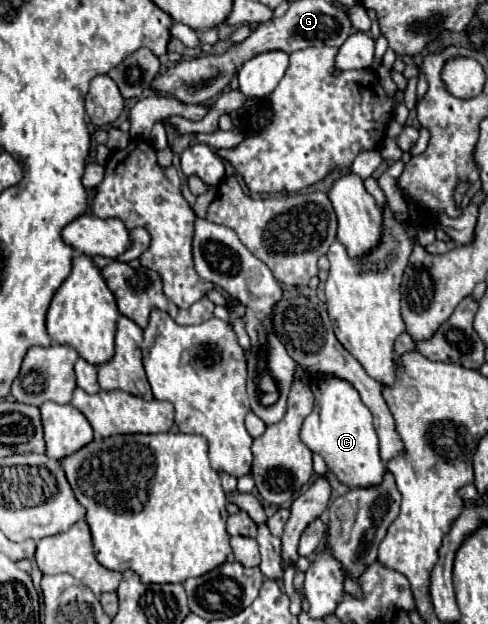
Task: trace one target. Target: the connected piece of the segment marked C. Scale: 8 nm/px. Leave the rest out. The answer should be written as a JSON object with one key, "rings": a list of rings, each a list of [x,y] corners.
{"rings":[[[305,371],[301,381],[313,391],[315,407],[307,415],[301,427],[301,441],[315,453],[319,453],[329,471],[337,475],[349,487],[369,487],[377,485],[383,479],[385,467],[379,459],[377,433],[373,429],[371,411],[363,405],[357,389],[335,375],[319,375]]]}

